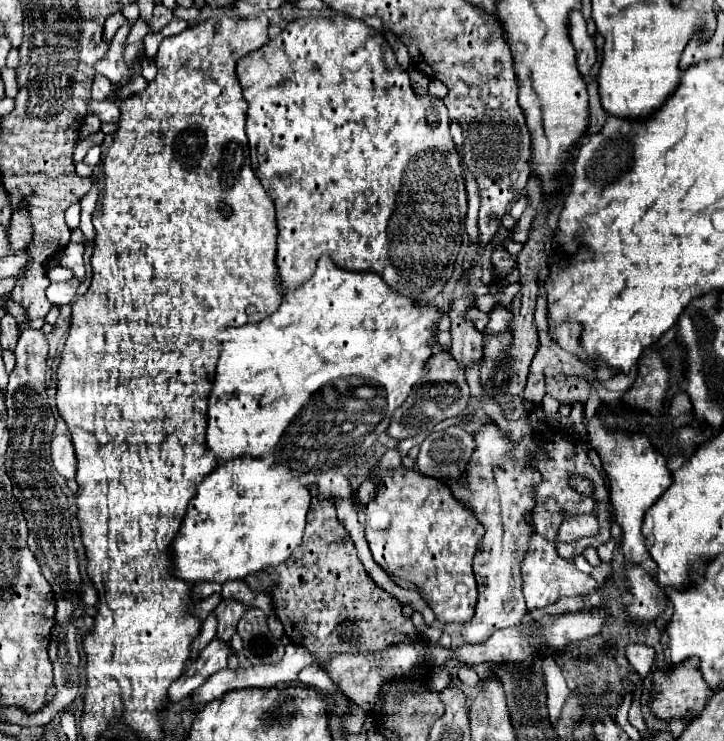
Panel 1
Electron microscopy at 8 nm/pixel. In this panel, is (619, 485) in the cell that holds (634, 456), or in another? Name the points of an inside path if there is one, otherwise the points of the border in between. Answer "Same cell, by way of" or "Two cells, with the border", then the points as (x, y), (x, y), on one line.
Same cell, by way of (626, 471)

